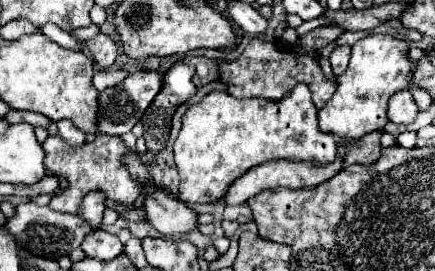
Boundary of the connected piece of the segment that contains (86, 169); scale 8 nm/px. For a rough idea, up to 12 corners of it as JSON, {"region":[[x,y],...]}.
{"region":[[120,137],[72,147],[42,143],[46,167],[68,187],[49,207],[77,214],[84,195],[104,191],[130,205],[140,197]]}

